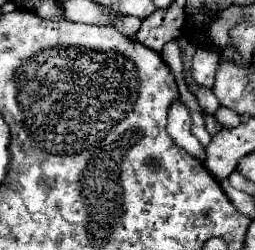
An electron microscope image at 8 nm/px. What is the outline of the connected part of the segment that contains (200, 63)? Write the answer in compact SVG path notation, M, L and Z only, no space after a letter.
M215 51L213 54L194 54L192 59L192 77L198 85L210 87L214 83L216 65L220 61L220 54Z

